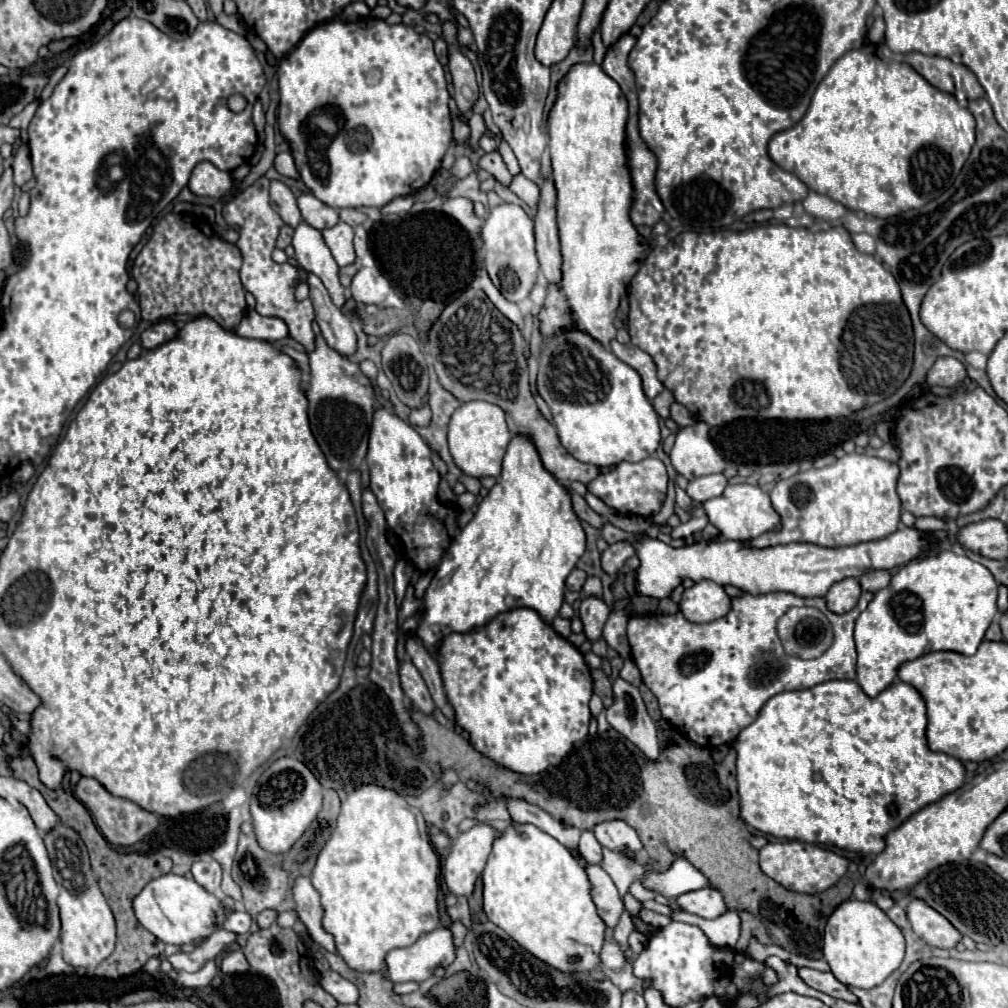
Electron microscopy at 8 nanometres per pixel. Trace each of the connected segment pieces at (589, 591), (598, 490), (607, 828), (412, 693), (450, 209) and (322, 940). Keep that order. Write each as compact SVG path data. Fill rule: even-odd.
M589 575L583 585L583 595L603 595L601 593L601 579L595 575Z
M647 457L645 461L630 463L624 461L613 467L609 473L601 473L597 479L587 483L589 493L593 491L595 497L599 497L607 507L615 509L617 513L629 513L637 511L645 517L657 514L667 493L669 476L666 466L657 457Z
M609 819L603 823L597 823L593 827L593 833L597 841L603 847L609 847L611 851L621 851L621 847L633 847L633 851L641 849L639 835L633 827L629 827L623 819Z
M401 661L399 677L401 677L401 687L403 687L405 695L415 703L415 707L425 715L433 715L435 713L435 703L429 695L429 689L427 689L425 681L421 679L417 667L413 667L413 663Z
M447 199L443 201L443 211L447 215L453 215L453 219L457 219L469 233L471 237L475 239L477 245L481 245L481 237L479 237L479 225L481 225L481 219L475 217L473 213L473 203L469 199Z
M295 877L293 887L291 887L293 901L297 905L297 915L299 919L307 925L309 935L313 937L315 943L325 947L327 951L335 953L335 943L333 937L321 927L321 903L319 903L319 893L313 887L309 877Z

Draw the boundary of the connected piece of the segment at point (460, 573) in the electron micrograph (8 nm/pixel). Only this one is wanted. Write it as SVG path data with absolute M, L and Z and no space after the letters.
M523 435L513 437L503 457L503 473L489 495L479 503L475 517L461 529L451 541L445 557L441 559L437 573L433 575L421 611L423 617L415 635L423 647L435 657L443 637L451 633L469 633L475 627L487 625L495 615L519 607L529 607L539 613L545 623L551 623L563 603L563 589L569 571L575 567L585 551L585 531L571 507L567 489L545 471L537 449Z

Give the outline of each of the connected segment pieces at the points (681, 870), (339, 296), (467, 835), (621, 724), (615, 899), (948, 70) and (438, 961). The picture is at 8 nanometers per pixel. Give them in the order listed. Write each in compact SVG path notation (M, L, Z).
M677 857L667 869L647 869L641 877L641 885L661 893L667 899L677 899L683 893L713 887L711 881L699 869L695 869L685 857Z
M301 221L295 227L293 235L293 249L295 249L295 259L299 265L311 273L315 273L323 285L327 287L333 303L341 307L345 303L345 287L339 283L339 267L325 245L321 231L311 227L309 223Z
M479 823L461 833L453 843L443 865L443 881L455 897L469 897L473 893L475 881L485 867L495 837L497 831L493 827Z
M617 677L613 681L613 705L607 709L607 721L633 745L637 745L647 759L659 757L657 727L647 715L641 693L635 685Z
M587 863L585 873L591 885L591 899L597 907L597 913L603 919L603 923L613 929L619 923L621 913L625 911L625 905L617 893L617 887L611 881L611 877L603 871L601 865Z
M923 53L905 55L905 63L915 67L933 87L953 93L958 100L981 99L983 87L975 73L962 64L956 64L945 57L931 57Z
M437 927L409 947L389 951L389 955L385 957L385 977L391 983L421 983L429 979L437 967L447 967L449 963L453 963L453 959L453 935L445 927Z

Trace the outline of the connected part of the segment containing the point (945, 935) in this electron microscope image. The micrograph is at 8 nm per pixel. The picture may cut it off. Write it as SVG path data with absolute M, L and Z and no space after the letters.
M911 897L907 903L907 919L915 935L931 947L949 949L961 941L961 933L923 899Z

